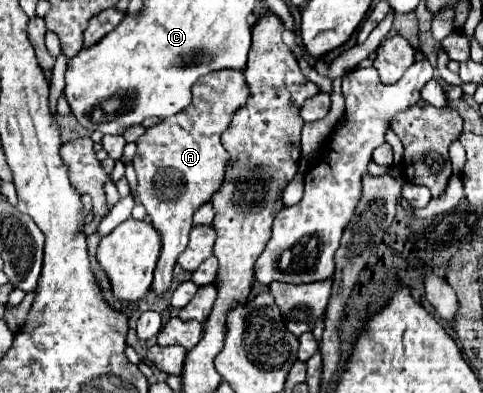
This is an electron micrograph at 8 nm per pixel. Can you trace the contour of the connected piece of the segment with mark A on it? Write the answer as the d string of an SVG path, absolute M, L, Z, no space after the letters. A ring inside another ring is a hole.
M230 69L208 73L192 87L192 103L188 109L148 127L136 141L138 149L132 165L138 175L138 187L134 199L144 205L154 227L162 233L162 253L156 263L152 283L152 291L156 295L164 295L170 287L172 269L178 255L188 245L188 233L194 227L194 211L208 203L224 181L228 153L220 137L230 127L232 115L246 103L246 99L248 85L242 73Z

